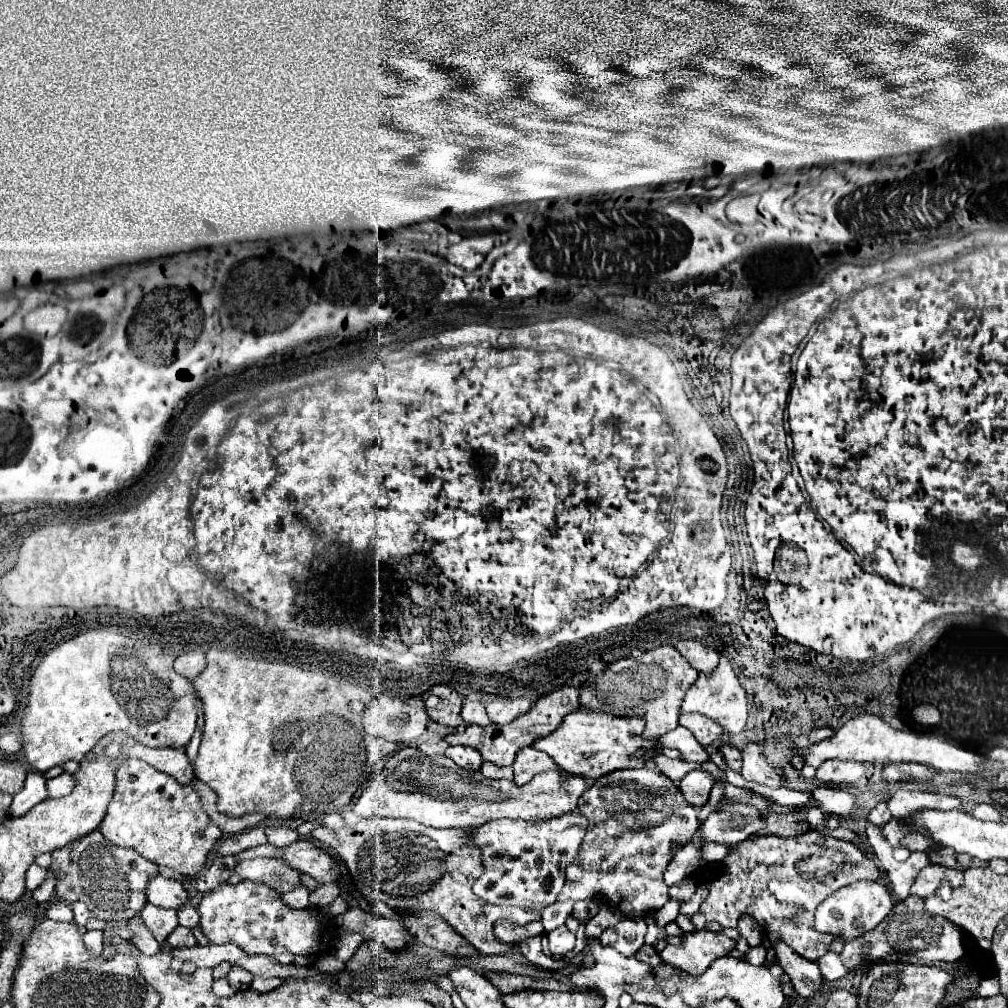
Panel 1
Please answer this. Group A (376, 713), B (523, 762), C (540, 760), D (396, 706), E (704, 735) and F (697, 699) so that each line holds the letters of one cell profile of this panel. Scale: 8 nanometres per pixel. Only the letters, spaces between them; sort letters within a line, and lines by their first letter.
A D
B C
E
F

